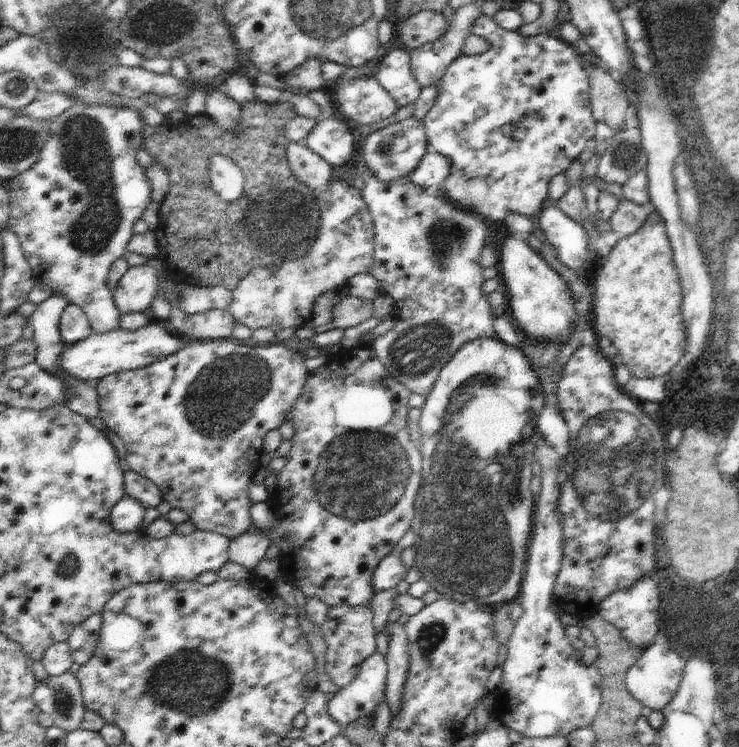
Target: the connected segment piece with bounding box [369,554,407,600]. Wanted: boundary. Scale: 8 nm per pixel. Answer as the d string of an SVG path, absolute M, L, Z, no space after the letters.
M385 556L377 568L371 572L371 578L369 578L369 584L371 584L371 600L379 594L379 592L385 592L385 590L395 590L395 586L399 584L399 580L405 578L407 570L403 568L401 556Z

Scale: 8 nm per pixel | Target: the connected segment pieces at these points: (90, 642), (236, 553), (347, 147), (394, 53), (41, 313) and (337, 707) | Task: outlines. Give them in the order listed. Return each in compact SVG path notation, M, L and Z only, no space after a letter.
M93 614L89 616L89 620L85 620L85 624L81 624L67 640L73 664L83 666L95 652L97 642L99 642L99 634L101 634L101 614Z
M247 532L229 544L229 562L245 568L249 574L257 570L261 560L265 560L265 552L269 550L269 542L259 532Z
M335 116L319 120L305 138L305 148L323 158L331 168L355 160L355 132L347 120L337 120Z
M405 48L391 50L377 66L377 74L373 78L379 86L395 98L395 104L401 108L405 104L413 104L421 92L421 86L411 72L411 58Z
M49 296L47 300L43 300L41 304L35 306L33 310L33 316L31 316L31 326L33 326L33 342L37 346L37 354L35 354L35 364L53 374L53 376L59 376L61 380L65 380L65 384L69 384L69 396L65 396L65 406L69 406L69 410L73 410L75 414L81 414L85 420L93 420L97 418L97 412L99 412L99 396L97 396L97 388L95 384L89 384L89 382L81 382L77 378L71 378L67 374L63 374L59 368L57 368L57 358L63 350L63 342L61 342L61 336L59 336L59 318L61 318L61 312L63 308L69 306L67 300L63 296Z
M371 654L365 658L357 670L355 676L333 692L333 698L327 702L327 714L331 720L335 720L341 728L347 728L347 724L359 720L359 718L371 718L375 716L375 710L385 702L385 676L387 676L387 662L381 654Z

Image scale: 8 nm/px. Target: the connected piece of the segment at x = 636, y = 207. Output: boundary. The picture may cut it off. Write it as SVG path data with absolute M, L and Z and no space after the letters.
M619 200L615 212L609 218L611 232L617 232L625 238L633 234L651 212L653 212L653 204L649 200L643 204L635 204L631 200Z

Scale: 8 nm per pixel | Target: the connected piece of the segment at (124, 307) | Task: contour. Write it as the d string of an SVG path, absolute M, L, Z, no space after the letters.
M149 264L131 266L123 272L113 290L113 302L119 314L139 312L143 314L145 308L155 300L157 290L157 276Z

